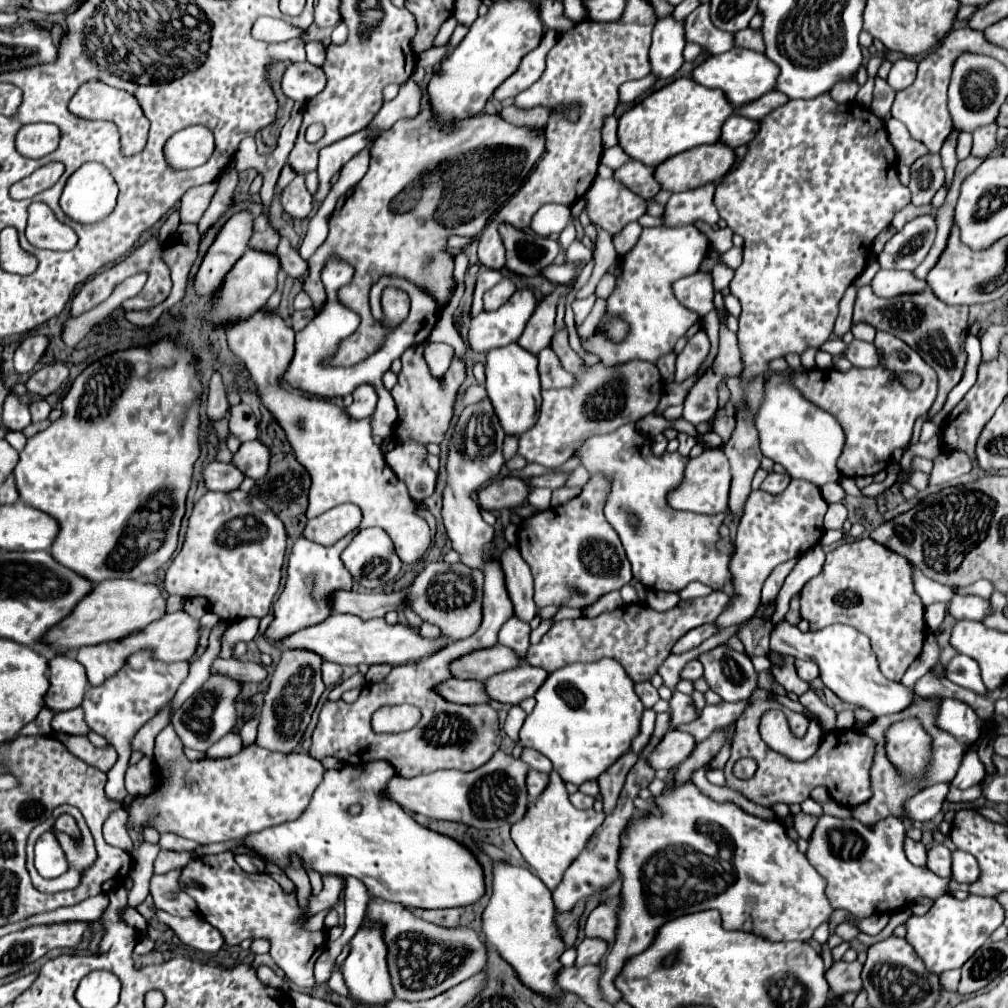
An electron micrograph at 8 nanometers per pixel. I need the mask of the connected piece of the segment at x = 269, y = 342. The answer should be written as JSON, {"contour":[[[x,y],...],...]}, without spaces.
{"contour":[[[260,309],[248,319],[228,323],[226,337],[230,351],[258,383],[262,401],[278,417],[298,461],[310,471],[312,485],[306,517],[322,515],[342,503],[354,503],[364,515],[360,527],[382,527],[394,541],[400,561],[406,565],[416,563],[430,547],[430,527],[416,513],[406,485],[388,469],[380,445],[372,441],[370,419],[352,421],[344,409],[330,401],[310,399],[298,391],[282,391],[278,387],[278,377],[282,377],[294,355],[294,331],[276,311]]]}

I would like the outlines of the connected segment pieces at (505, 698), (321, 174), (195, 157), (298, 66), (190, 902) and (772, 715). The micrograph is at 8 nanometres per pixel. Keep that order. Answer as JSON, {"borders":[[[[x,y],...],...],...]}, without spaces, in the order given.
{"borders":[[[[522,663],[516,669],[510,669],[510,671],[498,673],[496,677],[486,679],[486,691],[494,701],[518,705],[522,699],[534,697],[534,693],[542,687],[546,677],[548,677],[548,671]]],[[[360,131],[354,133],[346,139],[340,139],[328,147],[324,147],[319,152],[318,159],[318,191],[314,193],[314,205],[322,203],[330,191],[332,185],[332,177],[344,167],[346,161],[350,161],[360,149],[366,147],[366,135],[368,131]]],[[[192,125],[170,137],[166,143],[166,159],[174,169],[194,169],[208,161],[214,153],[214,133],[208,127]]],[[[308,61],[290,63],[282,77],[282,91],[286,97],[294,101],[308,101],[310,97],[318,95],[324,89],[324,85],[324,71]]],[[[172,869],[164,875],[154,875],[150,879],[150,893],[154,901],[154,906],[164,913],[170,913],[174,917],[192,917],[196,915],[196,905],[194,899],[188,897],[180,887],[180,873],[182,869]]],[[[768,711],[760,721],[759,732],[771,749],[794,759],[810,759],[822,741],[822,729],[814,721],[810,721],[808,733],[802,739],[794,737],[782,711]]]]}

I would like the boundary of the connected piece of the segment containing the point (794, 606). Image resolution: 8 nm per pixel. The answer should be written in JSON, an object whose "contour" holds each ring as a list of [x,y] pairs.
{"contour":[[[796,593],[794,597],[792,597],[792,601],[790,601],[790,609],[788,609],[788,613],[786,613],[786,617],[784,617],[790,625],[798,625],[800,623],[800,593]]]}

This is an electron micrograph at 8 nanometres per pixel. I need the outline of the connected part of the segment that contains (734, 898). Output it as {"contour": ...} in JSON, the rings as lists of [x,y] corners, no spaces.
{"contour":[[[672,769],[666,779],[666,791],[654,799],[662,817],[648,815],[632,819],[620,837],[622,849],[618,857],[618,871],[624,877],[622,913],[618,915],[620,923],[616,941],[604,957],[604,973],[600,977],[600,989],[608,1003],[622,999],[614,987],[614,977],[620,973],[624,961],[630,959],[630,955],[642,953],[652,943],[656,929],[674,917],[718,909],[726,929],[742,929],[758,933],[760,937],[766,935],[766,939],[772,941],[810,941],[814,929],[822,923],[830,923],[832,917],[830,903],[824,897],[826,881],[822,881],[822,875],[814,871],[806,855],[798,851],[796,841],[786,835],[786,827],[778,819],[760,819],[732,803],[714,803],[704,797],[692,781],[672,789],[674,771],[676,769]]]}

